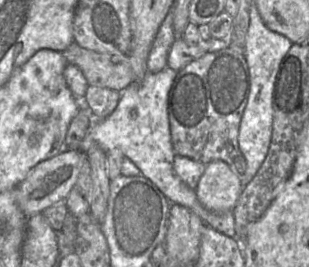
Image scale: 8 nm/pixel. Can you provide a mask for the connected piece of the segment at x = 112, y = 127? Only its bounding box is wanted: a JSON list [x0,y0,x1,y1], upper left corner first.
[78,67,235,238]

